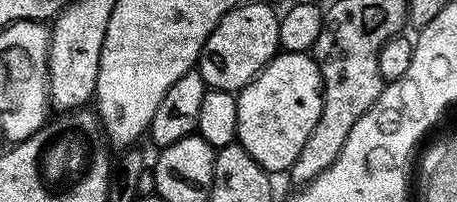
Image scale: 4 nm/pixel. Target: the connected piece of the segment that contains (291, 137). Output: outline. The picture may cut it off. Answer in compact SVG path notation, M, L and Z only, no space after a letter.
M279 52L236 97L236 142L247 150L252 160L271 175L289 171L300 156L304 144L320 120L322 77L309 53Z

